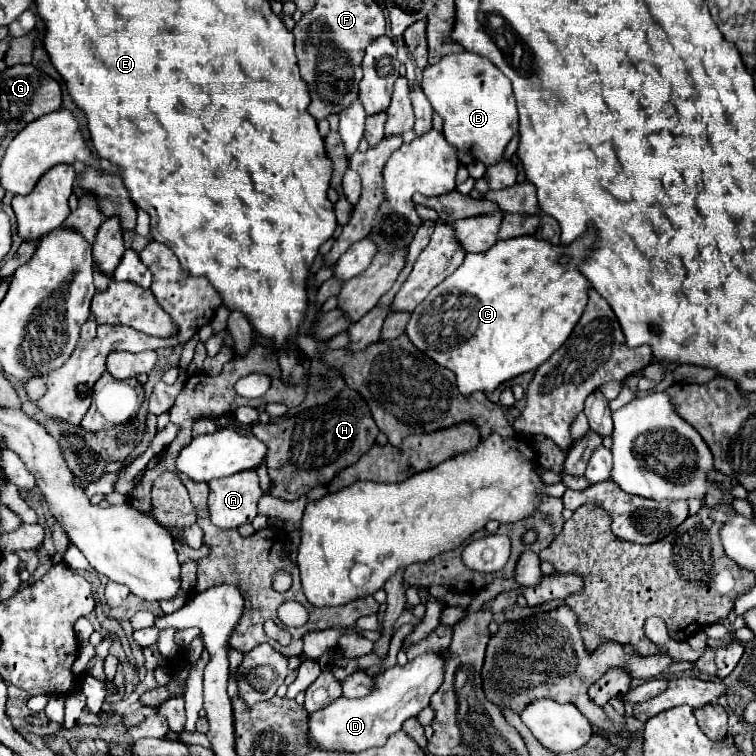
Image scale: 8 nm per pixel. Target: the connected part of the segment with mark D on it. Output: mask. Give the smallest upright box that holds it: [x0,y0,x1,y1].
[309,652,447,752]

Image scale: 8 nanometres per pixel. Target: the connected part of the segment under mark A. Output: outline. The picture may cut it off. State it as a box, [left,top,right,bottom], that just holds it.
[209,470,263,530]

